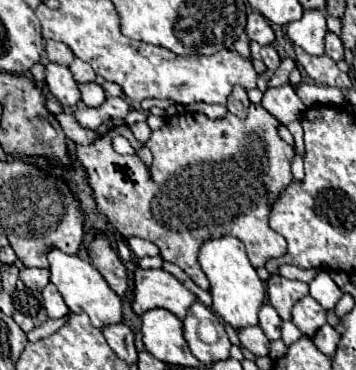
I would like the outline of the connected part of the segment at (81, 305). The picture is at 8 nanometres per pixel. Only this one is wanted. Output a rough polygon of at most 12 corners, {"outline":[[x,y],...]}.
{"outline":[[57,247],[51,283],[97,329],[123,319],[119,295],[89,261]]}

